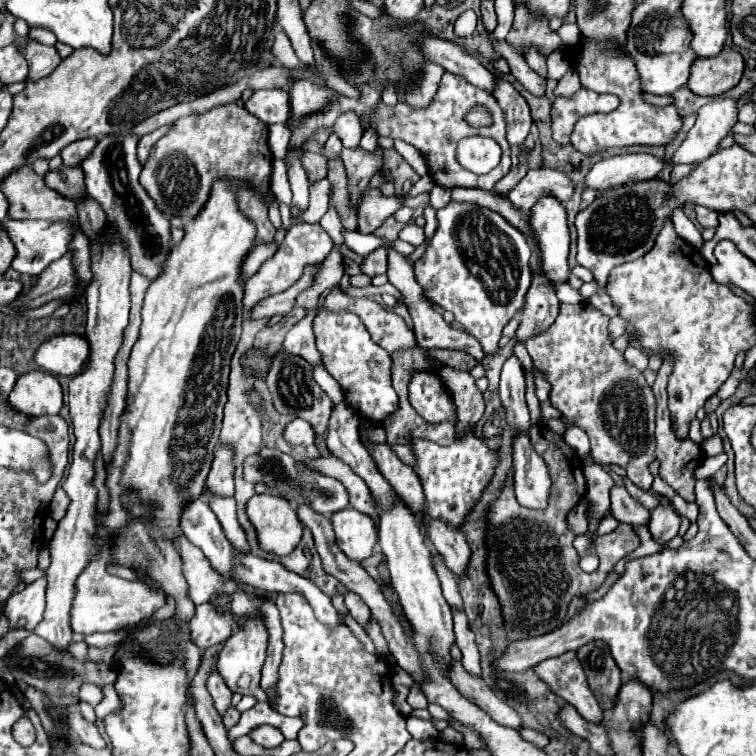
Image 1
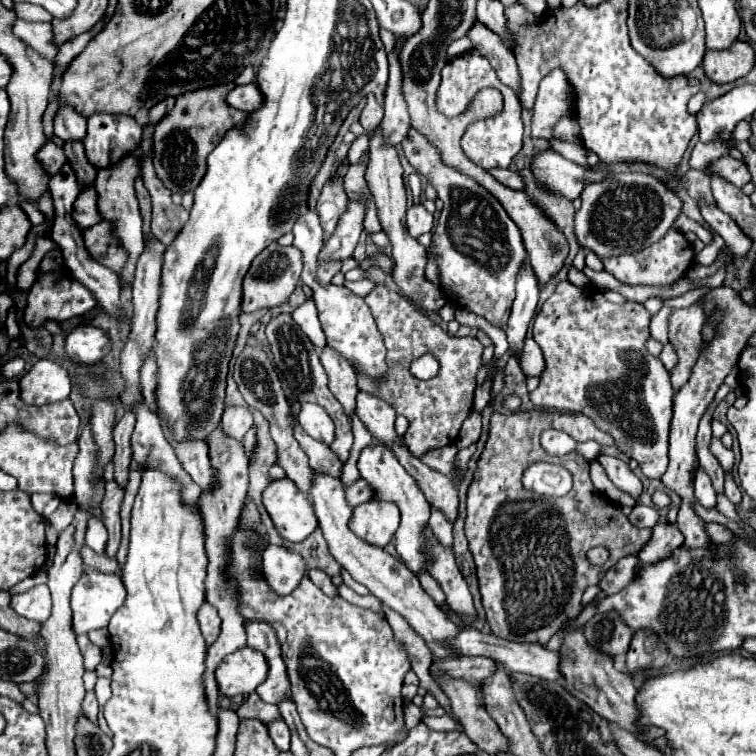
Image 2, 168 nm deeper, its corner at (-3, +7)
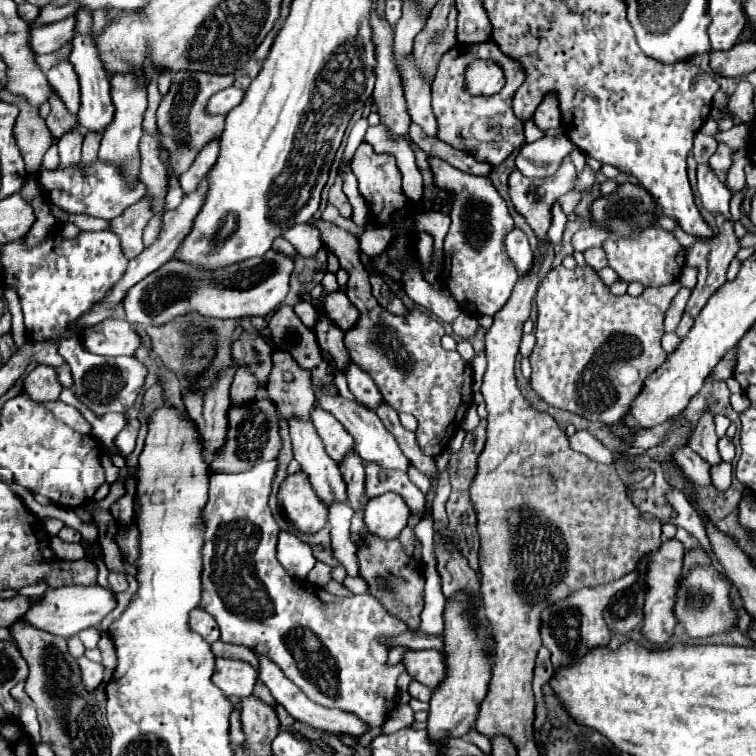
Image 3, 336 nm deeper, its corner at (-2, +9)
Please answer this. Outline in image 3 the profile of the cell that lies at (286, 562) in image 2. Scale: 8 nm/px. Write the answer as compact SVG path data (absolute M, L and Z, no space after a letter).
M280 533L278 537L278 561L286 569L286 573L292 579L304 581L310 573L310 569L316 565L316 559L310 551L310 545L300 541L296 535Z

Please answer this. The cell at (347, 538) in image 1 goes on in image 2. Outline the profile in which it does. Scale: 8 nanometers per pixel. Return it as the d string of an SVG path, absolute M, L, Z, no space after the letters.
M369 501L357 505L351 529L371 545L385 547L399 527L399 507L387 501Z

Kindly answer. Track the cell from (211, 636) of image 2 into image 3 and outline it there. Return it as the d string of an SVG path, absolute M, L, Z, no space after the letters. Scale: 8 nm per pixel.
M196 607L190 613L190 627L192 631L196 631L198 635L202 635L208 643L214 643L220 639L220 631L218 631L218 623L214 621L214 617L206 611L202 611L200 607Z

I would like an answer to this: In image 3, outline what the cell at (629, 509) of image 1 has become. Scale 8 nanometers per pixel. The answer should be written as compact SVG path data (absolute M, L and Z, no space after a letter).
M576 431L570 437L570 445L574 451L584 453L588 459L604 463L604 465L612 465L614 463L614 453L610 449L606 449L592 433L588 431Z

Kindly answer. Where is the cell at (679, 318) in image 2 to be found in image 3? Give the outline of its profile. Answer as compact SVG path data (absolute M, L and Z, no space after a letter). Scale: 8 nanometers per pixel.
M722 223L720 225L720 233L714 235L714 237L708 237L708 239L698 239L694 245L690 245L686 249L686 265L696 265L700 271L698 271L698 283L696 287L692 289L692 295L688 299L688 305L686 305L686 315L690 317L696 317L702 307L708 303L710 295L722 287L726 283L726 269L730 265L730 261L734 259L734 255L738 253L740 245L738 245L738 239L734 235L734 229L732 229L734 223Z

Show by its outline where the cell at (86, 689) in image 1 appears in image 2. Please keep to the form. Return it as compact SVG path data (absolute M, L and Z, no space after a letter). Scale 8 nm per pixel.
M86 634L78 635L77 642L83 656L84 667L95 669L101 663L101 649L95 643L91 643Z

